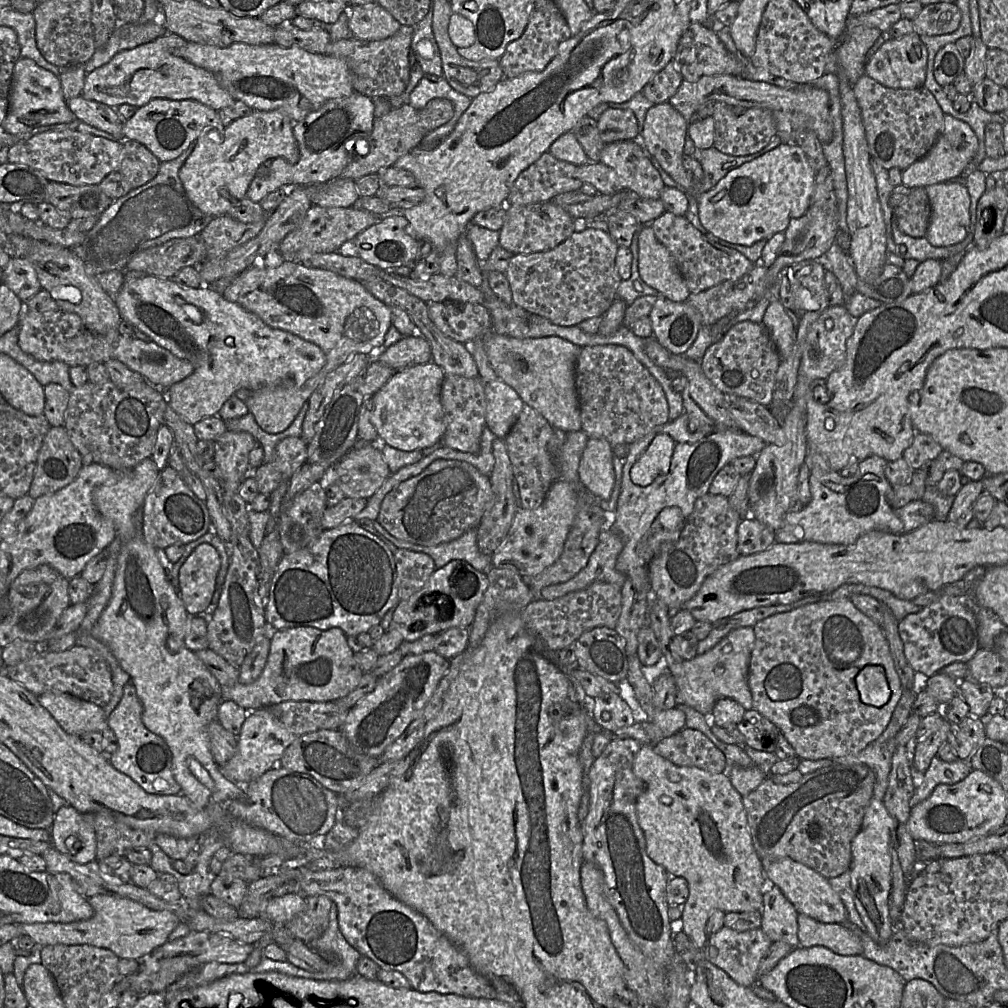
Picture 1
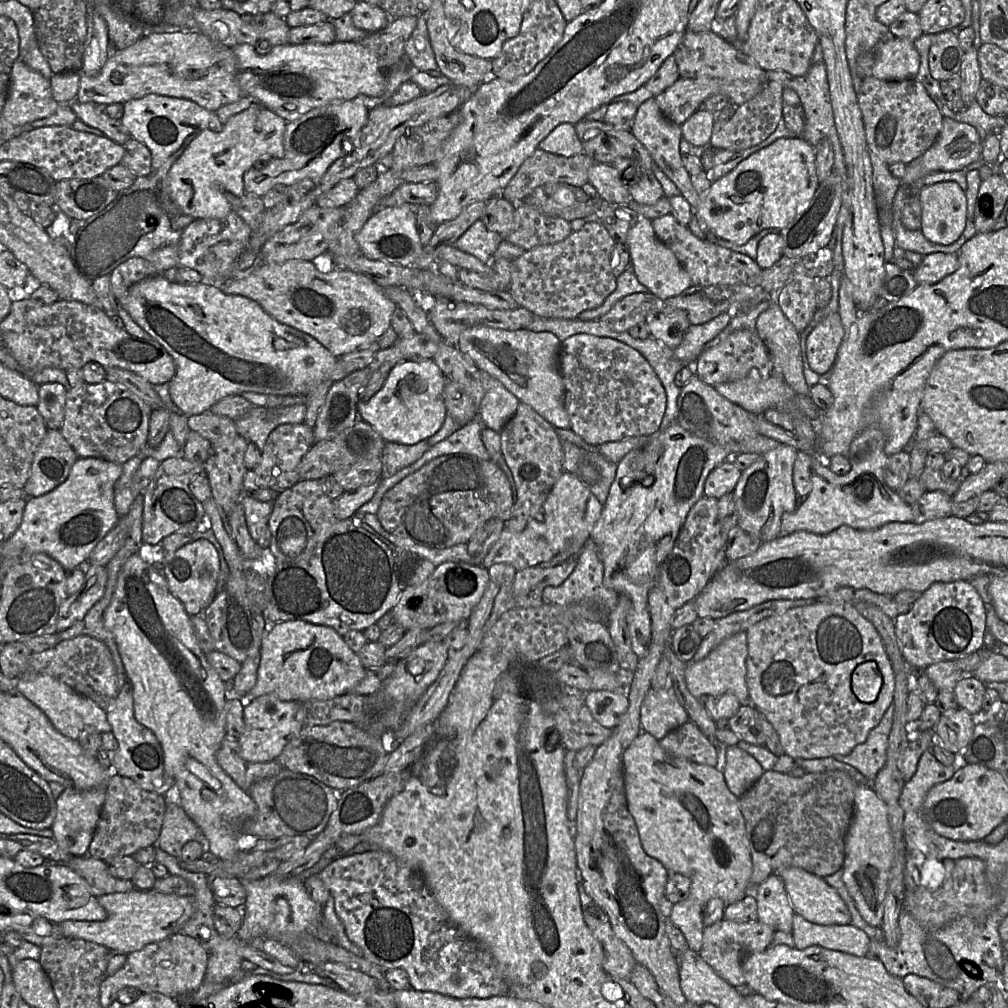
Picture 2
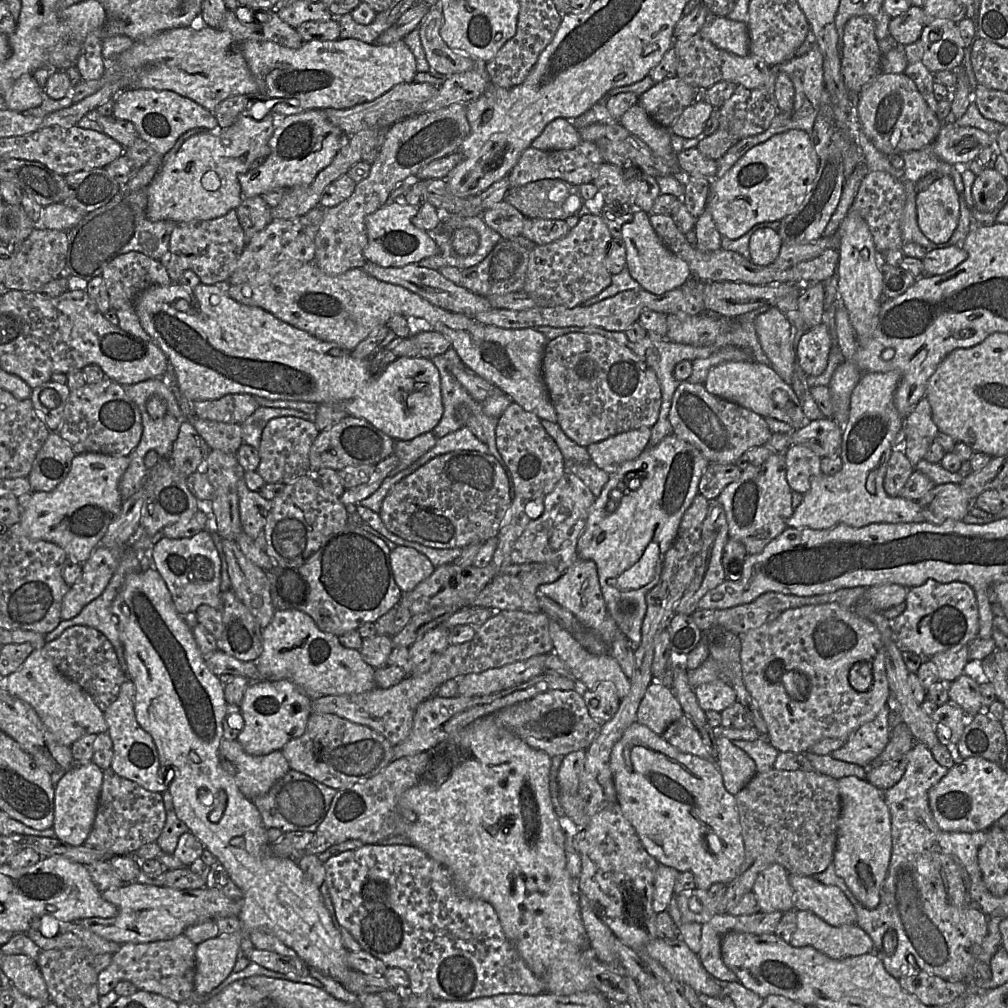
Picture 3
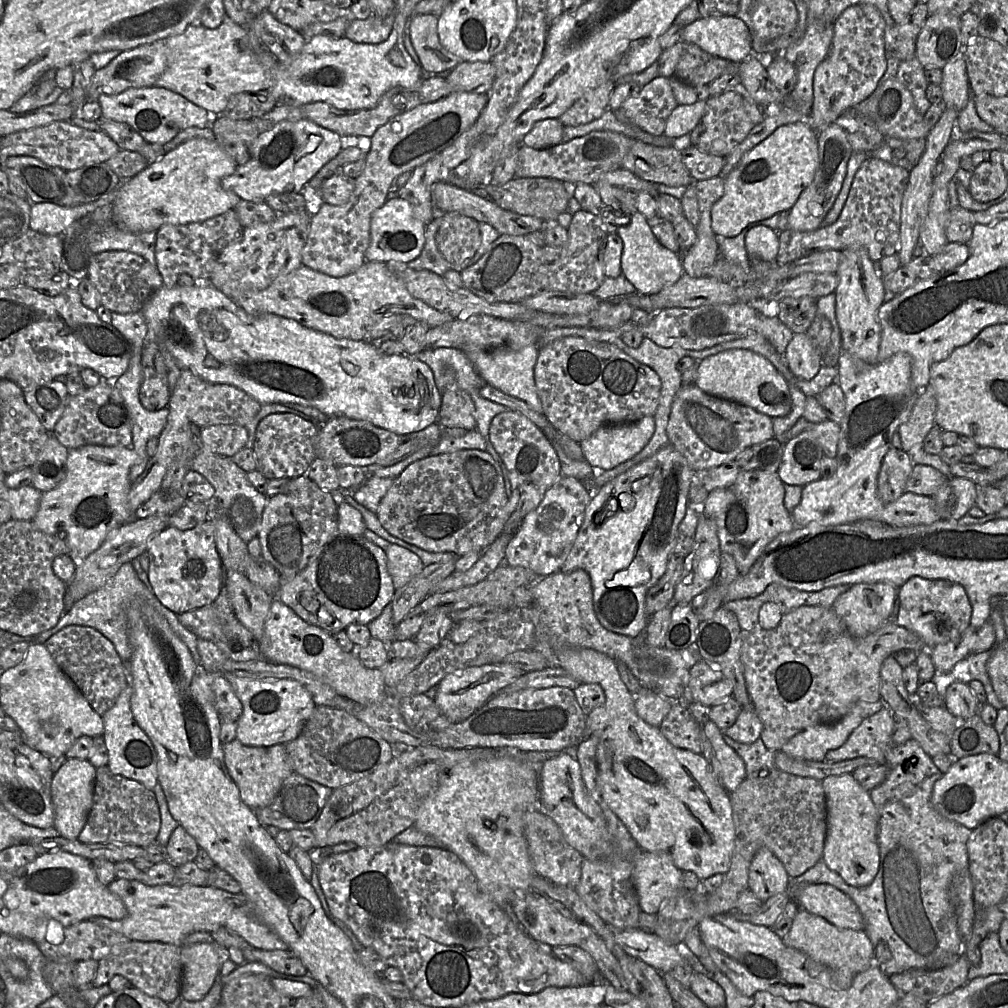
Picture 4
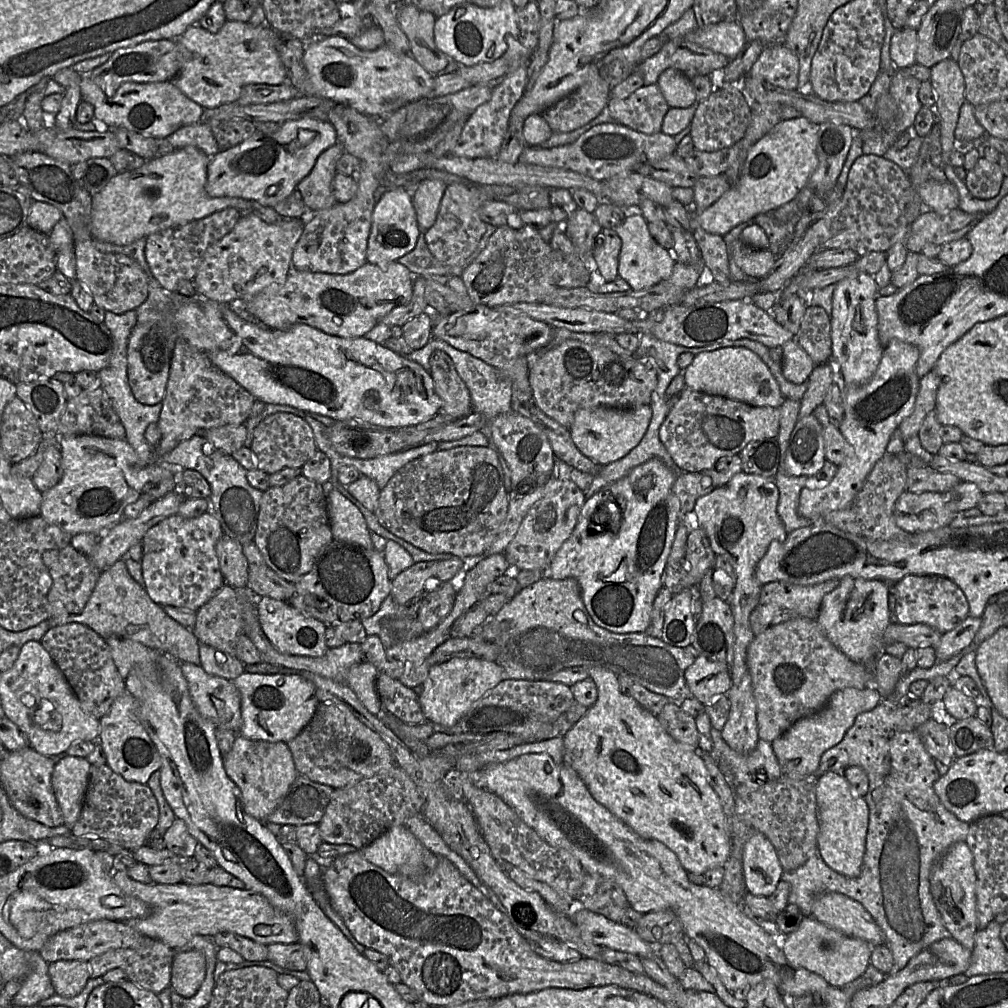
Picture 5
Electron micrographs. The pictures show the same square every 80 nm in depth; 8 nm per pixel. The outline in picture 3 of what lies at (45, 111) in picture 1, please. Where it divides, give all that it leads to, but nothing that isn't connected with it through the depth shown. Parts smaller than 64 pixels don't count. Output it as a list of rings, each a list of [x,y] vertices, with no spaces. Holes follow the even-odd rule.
[[[24,74],[13,82],[6,92],[4,107],[23,113],[38,107],[43,101],[43,93],[43,88],[33,74]]]

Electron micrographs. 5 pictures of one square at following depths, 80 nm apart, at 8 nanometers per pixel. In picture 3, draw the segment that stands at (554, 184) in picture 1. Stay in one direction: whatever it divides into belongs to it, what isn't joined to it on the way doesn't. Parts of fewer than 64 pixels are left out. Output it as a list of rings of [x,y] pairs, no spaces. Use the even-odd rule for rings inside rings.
[[[580,141],[576,147],[566,150],[540,150],[530,146],[523,151],[509,173],[508,183],[509,187],[513,188],[541,179],[560,179],[580,186],[593,182],[602,163],[604,163],[603,157],[593,142]]]

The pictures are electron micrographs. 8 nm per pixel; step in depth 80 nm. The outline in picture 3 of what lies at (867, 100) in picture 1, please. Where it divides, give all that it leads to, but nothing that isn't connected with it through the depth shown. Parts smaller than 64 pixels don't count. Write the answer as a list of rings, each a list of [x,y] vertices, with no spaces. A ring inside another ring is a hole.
[[[880,74],[858,94],[857,116],[873,145],[887,156],[920,150],[932,145],[942,122],[929,108],[915,83],[905,74]]]

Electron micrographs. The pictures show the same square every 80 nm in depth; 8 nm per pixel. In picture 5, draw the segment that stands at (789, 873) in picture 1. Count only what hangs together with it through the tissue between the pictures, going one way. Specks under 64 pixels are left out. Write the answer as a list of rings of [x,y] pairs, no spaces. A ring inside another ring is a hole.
[[[827,892],[818,896],[812,906],[812,917],[844,935],[862,939],[872,947],[885,943],[883,932],[871,914],[858,901],[844,894]]]

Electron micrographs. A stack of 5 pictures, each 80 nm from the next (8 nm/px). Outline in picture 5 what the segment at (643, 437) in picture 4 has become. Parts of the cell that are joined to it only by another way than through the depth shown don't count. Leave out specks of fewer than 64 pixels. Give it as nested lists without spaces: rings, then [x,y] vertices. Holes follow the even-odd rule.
[[[651,405],[631,409],[591,407],[576,412],[569,432],[577,448],[600,466],[626,456],[644,437],[652,418]]]

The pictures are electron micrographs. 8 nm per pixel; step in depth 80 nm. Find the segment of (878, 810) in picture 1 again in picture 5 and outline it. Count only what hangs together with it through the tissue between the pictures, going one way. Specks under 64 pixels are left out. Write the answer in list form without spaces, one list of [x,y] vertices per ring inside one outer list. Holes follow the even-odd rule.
[[[825,772],[816,779],[816,801],[819,821],[817,848],[824,862],[849,878],[860,875],[866,849],[869,807],[864,797],[854,796],[841,772]]]

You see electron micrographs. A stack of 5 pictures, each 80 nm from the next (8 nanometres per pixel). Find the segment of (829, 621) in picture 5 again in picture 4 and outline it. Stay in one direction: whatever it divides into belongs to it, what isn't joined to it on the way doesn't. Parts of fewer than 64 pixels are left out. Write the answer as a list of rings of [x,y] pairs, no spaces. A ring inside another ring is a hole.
[[[890,583],[854,584],[835,600],[831,608],[852,636],[863,638],[892,620],[897,595],[898,587]]]

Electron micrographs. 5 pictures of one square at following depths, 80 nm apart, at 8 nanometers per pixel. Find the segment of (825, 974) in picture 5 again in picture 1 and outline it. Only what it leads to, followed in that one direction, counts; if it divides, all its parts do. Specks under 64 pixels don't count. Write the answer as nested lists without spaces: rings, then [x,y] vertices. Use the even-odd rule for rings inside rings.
[[[798,914],[797,936],[801,948],[823,946],[838,955],[862,955],[860,938],[839,923],[822,923],[809,916]]]

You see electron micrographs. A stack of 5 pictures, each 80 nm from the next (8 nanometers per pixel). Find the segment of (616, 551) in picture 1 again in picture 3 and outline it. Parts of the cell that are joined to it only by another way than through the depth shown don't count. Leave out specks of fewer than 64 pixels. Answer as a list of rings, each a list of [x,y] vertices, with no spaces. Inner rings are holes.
[[[577,558],[556,581],[540,585],[537,592],[570,611],[607,644],[611,644],[619,635],[620,630],[607,611],[599,584],[597,567],[593,561]]]

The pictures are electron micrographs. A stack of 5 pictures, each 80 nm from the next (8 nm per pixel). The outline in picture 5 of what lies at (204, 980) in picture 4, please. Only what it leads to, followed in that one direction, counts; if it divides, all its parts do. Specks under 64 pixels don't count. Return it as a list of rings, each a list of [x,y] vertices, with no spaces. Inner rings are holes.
[[[198,950],[179,952],[172,963],[170,988],[184,998],[193,997],[206,976],[206,960]]]

